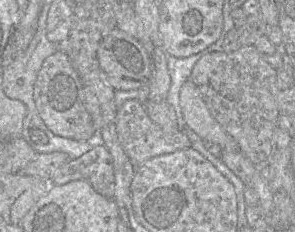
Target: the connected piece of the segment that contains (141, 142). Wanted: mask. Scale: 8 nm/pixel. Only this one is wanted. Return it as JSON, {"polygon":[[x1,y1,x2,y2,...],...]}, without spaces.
{"polygon":[[136,99,126,100,117,108,116,132,122,148,135,167,152,157,191,147,188,137,179,129,165,131,155,124,150,119,145,104]]}

